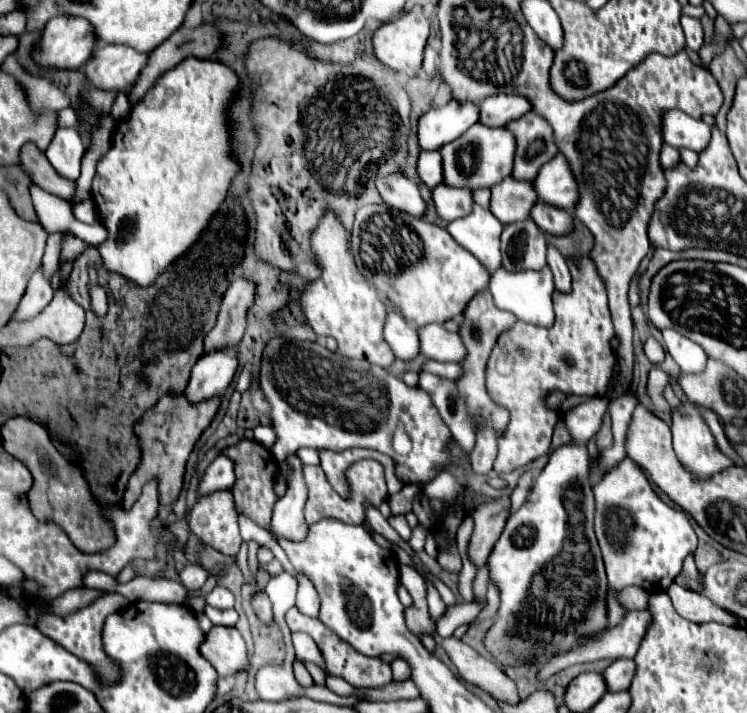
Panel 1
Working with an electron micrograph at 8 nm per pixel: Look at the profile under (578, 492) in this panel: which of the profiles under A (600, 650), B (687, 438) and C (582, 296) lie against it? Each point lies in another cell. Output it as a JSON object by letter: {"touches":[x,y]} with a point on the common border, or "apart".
{"A":{"touches":[577,646]},"B":"apart","C":{"touches":[598,397]}}

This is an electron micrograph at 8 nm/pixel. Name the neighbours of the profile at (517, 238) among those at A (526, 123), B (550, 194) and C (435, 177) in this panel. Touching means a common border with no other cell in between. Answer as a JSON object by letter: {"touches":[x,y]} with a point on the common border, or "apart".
{"A":"apart","B":"apart","C":"apart"}

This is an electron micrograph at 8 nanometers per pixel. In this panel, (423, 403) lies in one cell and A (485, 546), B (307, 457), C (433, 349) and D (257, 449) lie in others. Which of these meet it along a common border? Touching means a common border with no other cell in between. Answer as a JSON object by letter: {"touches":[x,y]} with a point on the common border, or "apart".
{"A":"apart","B":{"touches":[306,447]},"C":"apart","D":{"touches":[273,455]}}

